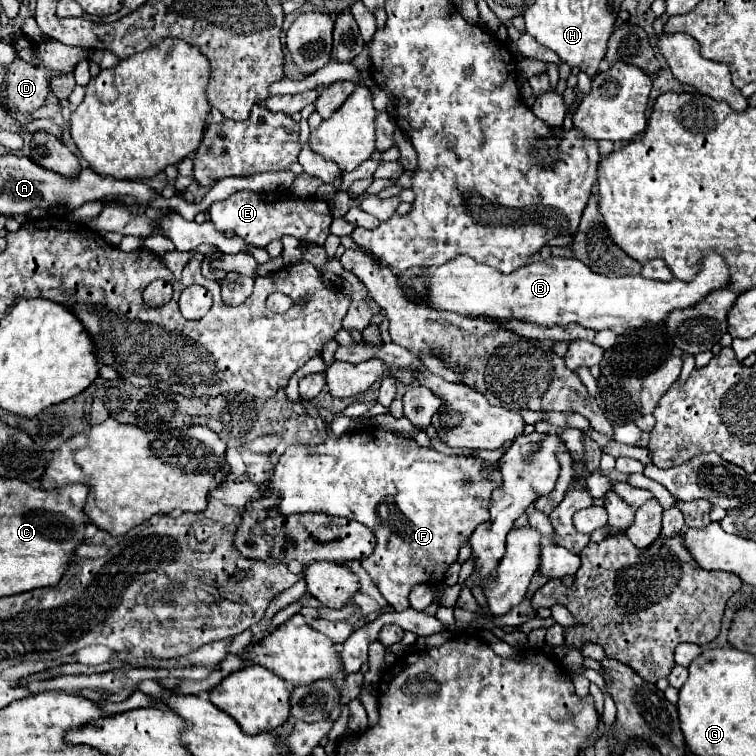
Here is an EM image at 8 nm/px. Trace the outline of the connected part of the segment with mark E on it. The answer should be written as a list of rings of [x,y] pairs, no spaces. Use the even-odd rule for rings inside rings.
[[[233,193],[225,201],[217,201],[209,209],[211,223],[215,225],[217,231],[225,235],[237,235],[245,239],[247,243],[255,247],[267,247],[273,239],[281,239],[283,235],[293,235],[299,241],[313,243],[313,245],[323,245],[327,235],[329,235],[329,225],[331,225],[331,215],[329,207],[325,201],[319,201],[315,197],[305,197],[297,199],[291,193]]]

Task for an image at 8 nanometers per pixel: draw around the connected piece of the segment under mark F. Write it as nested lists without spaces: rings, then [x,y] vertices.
[[[357,429],[335,437],[327,435],[325,443],[307,445],[291,443],[279,457],[265,493],[279,497],[279,511],[291,513],[327,513],[355,519],[367,525],[375,537],[375,551],[363,559],[363,569],[379,587],[381,595],[395,611],[409,607],[407,595],[415,583],[443,581],[447,567],[457,559],[459,547],[479,523],[489,519],[489,497],[501,485],[501,473],[485,471],[485,461],[471,455],[443,455],[435,449],[419,447],[413,439],[389,433],[385,429]]]

